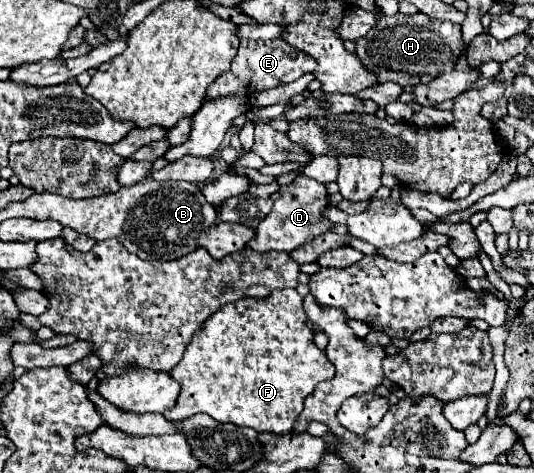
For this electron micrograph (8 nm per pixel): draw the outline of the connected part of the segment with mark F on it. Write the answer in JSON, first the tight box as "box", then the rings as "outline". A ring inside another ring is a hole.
{"box":[165,289,335,435],"outline":[[[281,289],[267,299],[239,299],[221,307],[193,335],[181,363],[169,375],[181,385],[177,405],[165,413],[169,421],[207,413],[221,423],[285,435],[295,427],[303,399],[317,383],[333,379],[335,367],[313,343],[301,295]]]}

